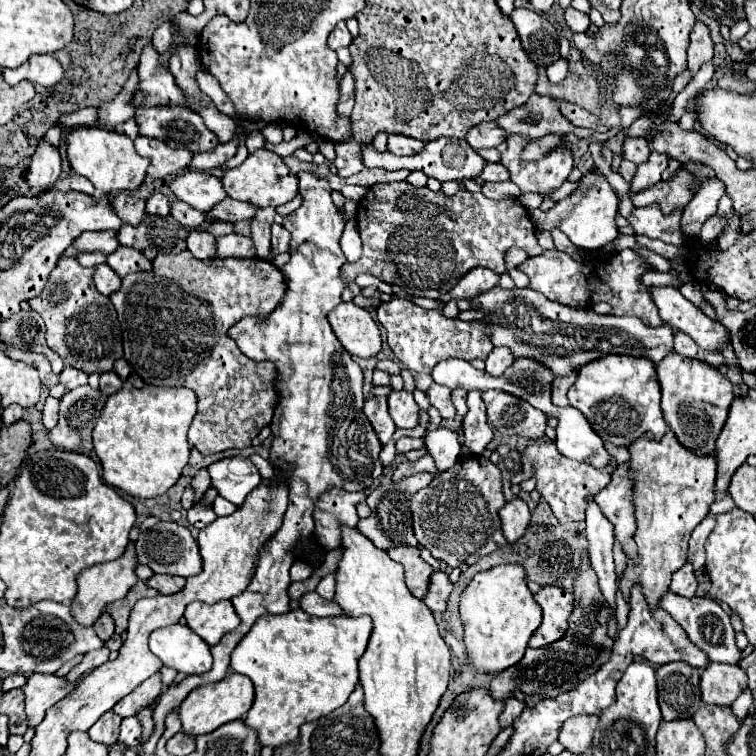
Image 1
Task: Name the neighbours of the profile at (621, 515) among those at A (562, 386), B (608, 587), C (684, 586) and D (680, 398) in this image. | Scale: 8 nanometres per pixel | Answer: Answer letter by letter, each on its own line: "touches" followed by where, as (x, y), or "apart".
A: apart
B: touches (605, 516)
C: apart
D: apart

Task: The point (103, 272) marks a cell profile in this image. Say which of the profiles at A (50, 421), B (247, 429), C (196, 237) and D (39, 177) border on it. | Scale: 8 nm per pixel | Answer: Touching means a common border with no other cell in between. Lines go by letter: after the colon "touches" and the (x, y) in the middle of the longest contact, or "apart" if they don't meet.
A: apart
B: touches (118, 290)
C: apart
D: apart

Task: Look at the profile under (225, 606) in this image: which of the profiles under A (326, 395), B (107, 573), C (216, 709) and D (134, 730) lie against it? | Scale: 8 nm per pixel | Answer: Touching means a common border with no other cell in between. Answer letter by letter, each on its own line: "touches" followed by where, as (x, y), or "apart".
A: touches (235, 627)
B: apart
C: apart
D: apart

